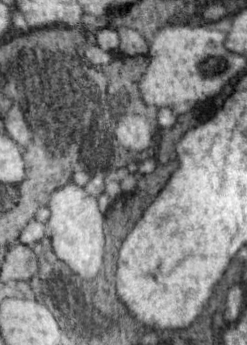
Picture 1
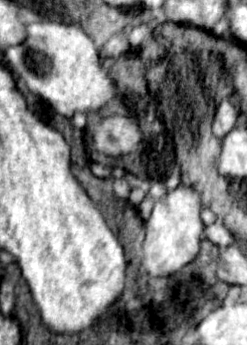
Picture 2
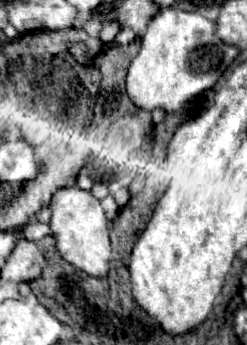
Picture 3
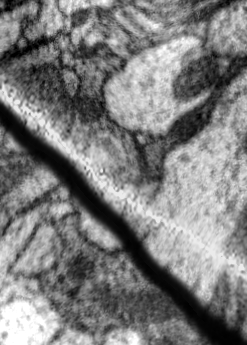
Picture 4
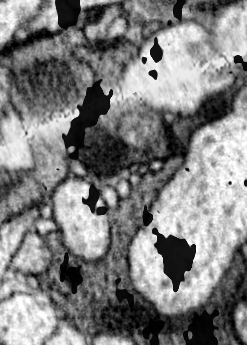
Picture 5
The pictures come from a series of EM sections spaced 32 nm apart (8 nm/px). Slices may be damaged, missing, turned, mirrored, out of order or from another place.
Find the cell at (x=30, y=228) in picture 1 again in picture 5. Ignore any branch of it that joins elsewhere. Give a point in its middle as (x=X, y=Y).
(x=44, y=227)

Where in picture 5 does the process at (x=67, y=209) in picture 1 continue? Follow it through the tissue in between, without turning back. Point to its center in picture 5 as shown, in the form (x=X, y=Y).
(x=77, y=204)

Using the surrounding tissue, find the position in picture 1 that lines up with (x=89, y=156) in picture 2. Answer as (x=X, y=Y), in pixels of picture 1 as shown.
(x=156, y=153)

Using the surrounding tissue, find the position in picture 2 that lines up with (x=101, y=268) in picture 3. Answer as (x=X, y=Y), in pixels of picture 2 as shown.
(x=155, y=266)

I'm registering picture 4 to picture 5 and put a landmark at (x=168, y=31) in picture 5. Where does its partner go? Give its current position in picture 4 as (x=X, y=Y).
(x=158, y=48)

